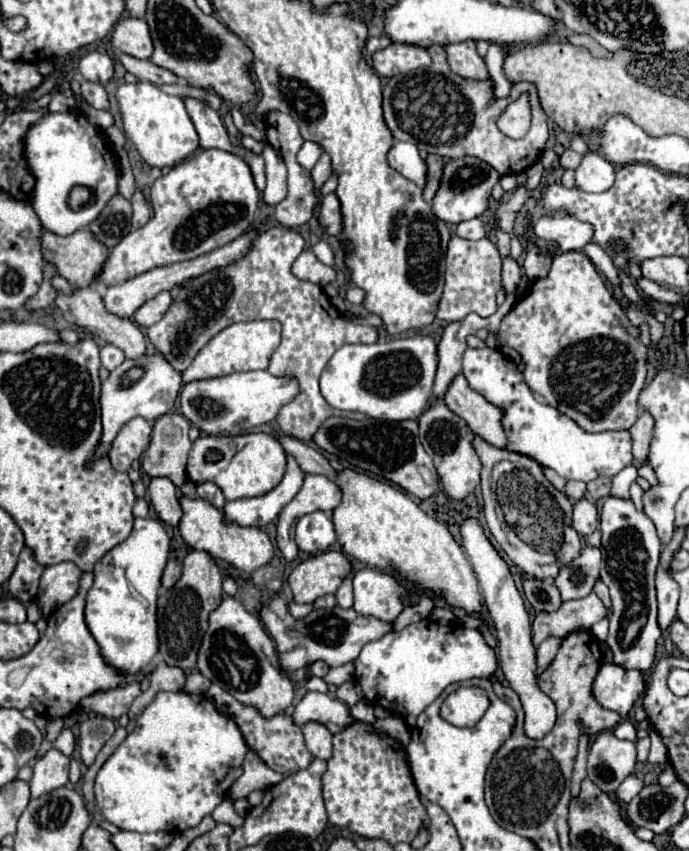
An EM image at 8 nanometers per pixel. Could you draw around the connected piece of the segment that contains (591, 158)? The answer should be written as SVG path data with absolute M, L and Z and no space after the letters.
M583 155L575 169L575 187L583 191L607 191L615 181L615 167L601 155Z

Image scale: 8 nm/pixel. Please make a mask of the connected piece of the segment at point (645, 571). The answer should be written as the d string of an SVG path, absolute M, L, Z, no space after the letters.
M607 497L599 517L599 529L603 533L601 581L609 587L613 601L607 645L613 651L613 663L625 669L639 669L649 673L651 665L655 665L655 647L657 639L661 637L655 597L655 569L659 563L661 543L653 521L643 511L637 511L631 499Z

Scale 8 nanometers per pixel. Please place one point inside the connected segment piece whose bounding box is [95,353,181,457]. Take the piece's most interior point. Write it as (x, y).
(148, 387)

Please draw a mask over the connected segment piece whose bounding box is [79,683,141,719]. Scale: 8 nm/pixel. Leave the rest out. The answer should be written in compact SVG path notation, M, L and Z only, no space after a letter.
M133 683L127 687L117 687L111 691L101 691L101 693L89 695L79 705L83 711L93 711L93 713L109 717L109 719L119 719L123 713L129 711L133 699L139 693L141 693L139 683Z

